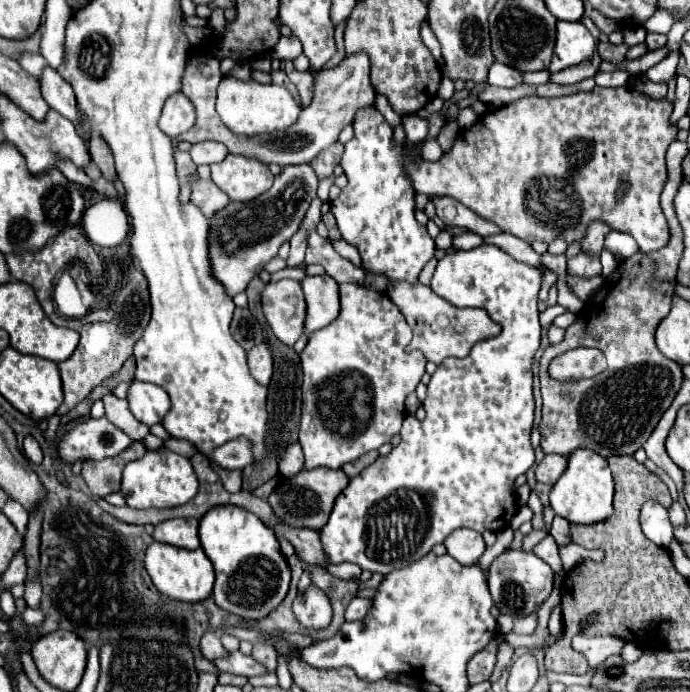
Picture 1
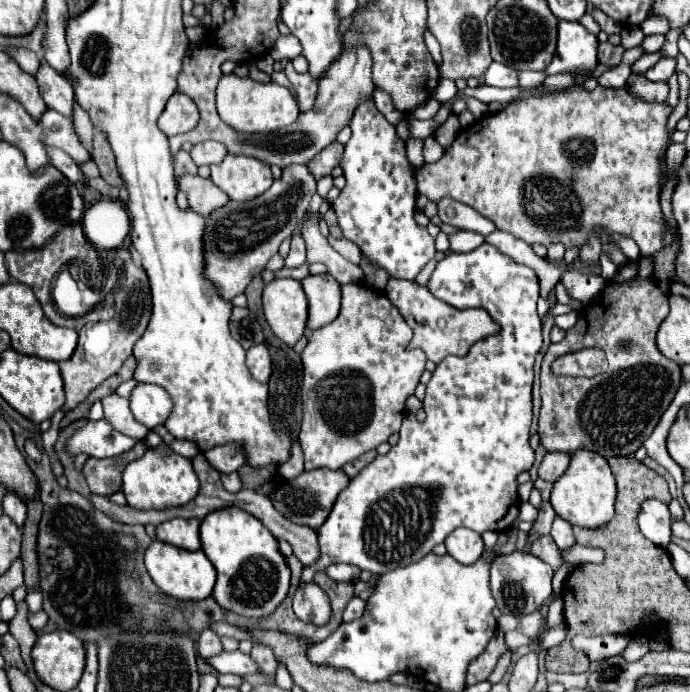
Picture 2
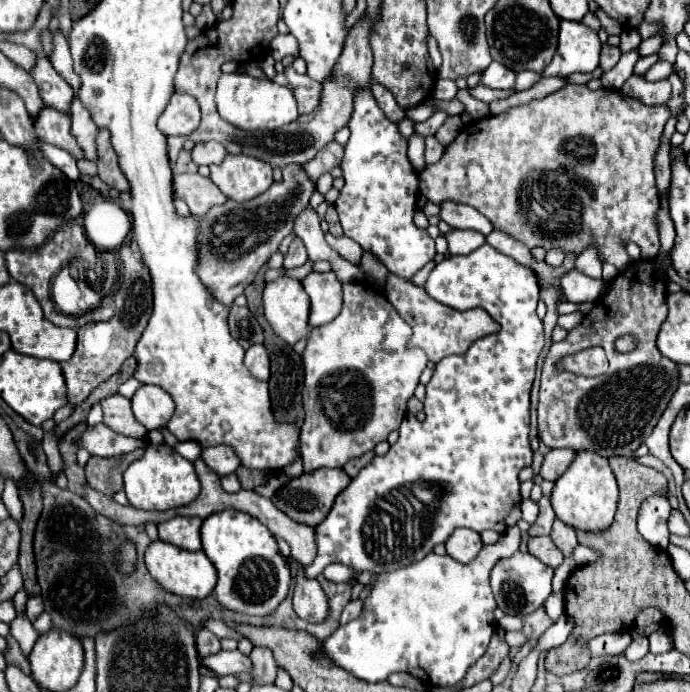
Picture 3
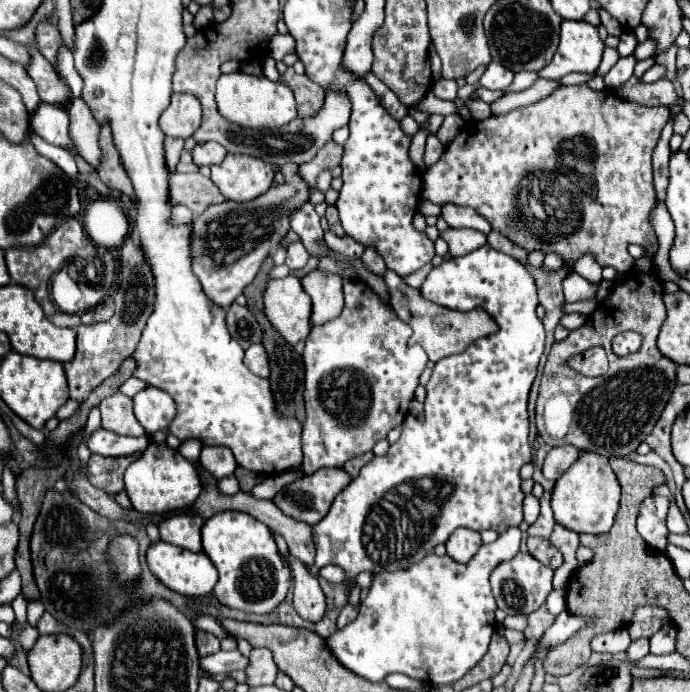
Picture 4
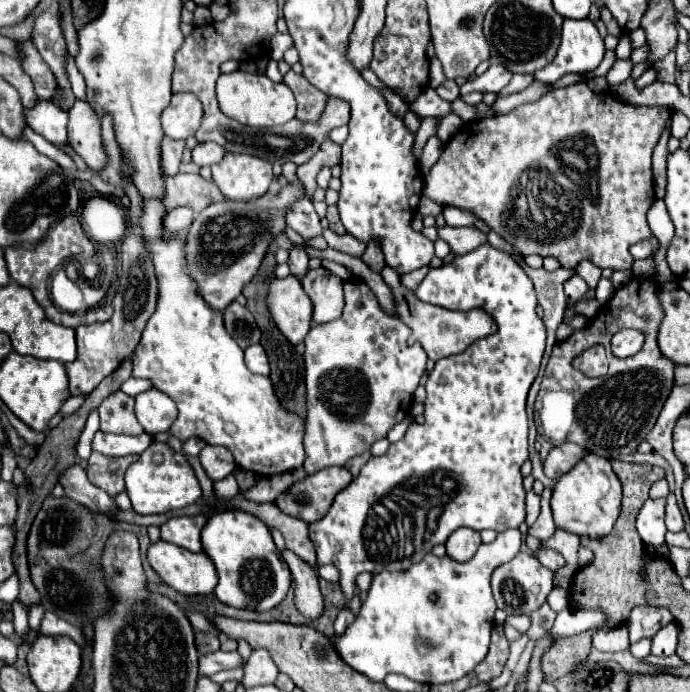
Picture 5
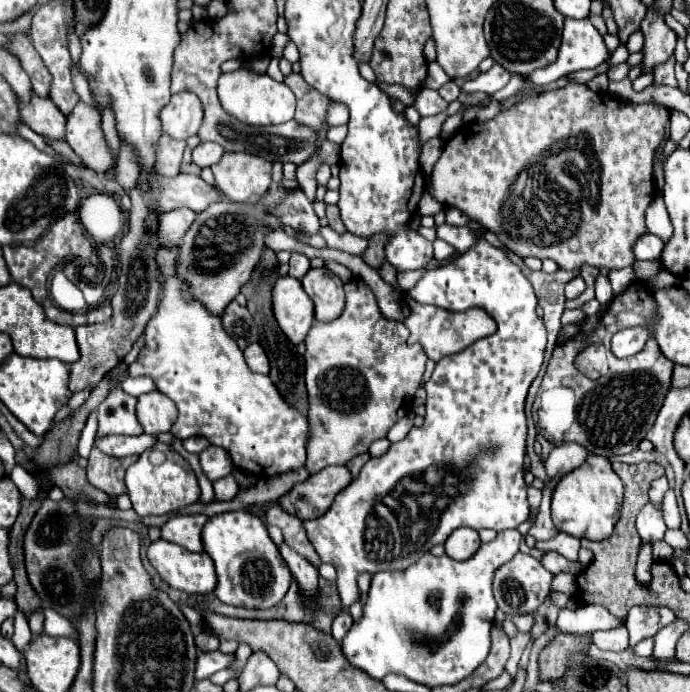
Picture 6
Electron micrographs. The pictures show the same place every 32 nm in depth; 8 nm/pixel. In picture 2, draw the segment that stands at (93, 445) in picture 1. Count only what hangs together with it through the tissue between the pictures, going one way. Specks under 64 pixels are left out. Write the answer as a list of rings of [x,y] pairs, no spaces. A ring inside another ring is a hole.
[[[100,420],[100,422],[88,422],[84,428],[80,428],[68,440],[68,452],[72,456],[84,452],[94,458],[108,458],[108,456],[124,454],[132,450],[136,444],[138,440],[112,430],[110,424],[106,424],[106,420]]]

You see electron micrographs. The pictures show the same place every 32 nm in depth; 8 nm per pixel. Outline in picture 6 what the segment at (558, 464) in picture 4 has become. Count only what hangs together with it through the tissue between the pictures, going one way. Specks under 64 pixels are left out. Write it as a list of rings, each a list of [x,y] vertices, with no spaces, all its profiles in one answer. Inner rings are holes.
[[[566,442],[566,444],[556,446],[544,462],[548,478],[556,478],[556,480],[562,478],[564,474],[568,474],[568,472],[576,470],[578,466],[582,466],[586,458],[588,458],[588,450],[580,444]]]

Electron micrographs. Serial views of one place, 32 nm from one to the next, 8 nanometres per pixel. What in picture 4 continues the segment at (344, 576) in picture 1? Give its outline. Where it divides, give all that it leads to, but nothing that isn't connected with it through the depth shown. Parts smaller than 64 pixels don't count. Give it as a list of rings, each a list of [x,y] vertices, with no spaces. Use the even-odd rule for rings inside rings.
[[[332,564],[320,568],[320,576],[326,578],[328,582],[342,582],[342,580],[344,580],[344,574],[340,572],[340,568],[336,568],[336,566],[332,566]]]

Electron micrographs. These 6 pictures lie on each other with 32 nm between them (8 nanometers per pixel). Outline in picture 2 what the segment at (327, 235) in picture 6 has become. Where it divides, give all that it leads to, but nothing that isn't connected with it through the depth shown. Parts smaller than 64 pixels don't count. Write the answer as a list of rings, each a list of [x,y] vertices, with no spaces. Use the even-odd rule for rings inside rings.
[[[328,236],[328,242],[330,242],[330,246],[336,250],[336,252],[340,252],[346,260],[350,260],[352,264],[360,264],[360,260],[362,260],[362,252],[360,252],[360,248],[356,246],[356,244],[352,244],[348,238],[332,238],[332,236]]]

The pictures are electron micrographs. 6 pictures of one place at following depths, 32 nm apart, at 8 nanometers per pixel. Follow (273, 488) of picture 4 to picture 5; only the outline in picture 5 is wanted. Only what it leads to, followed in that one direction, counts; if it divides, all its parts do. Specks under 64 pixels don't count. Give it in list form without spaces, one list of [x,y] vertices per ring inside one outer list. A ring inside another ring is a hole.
[[[298,468],[294,472],[286,472],[280,476],[270,476],[270,478],[260,478],[256,486],[250,490],[242,492],[244,497],[254,502],[274,502],[278,494],[286,492],[294,482],[304,480],[308,474],[304,468]]]

